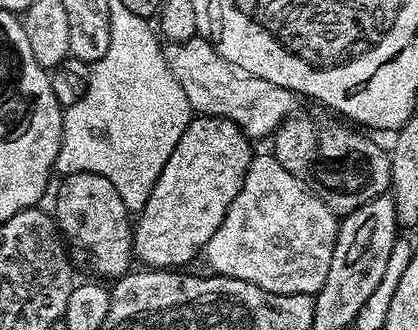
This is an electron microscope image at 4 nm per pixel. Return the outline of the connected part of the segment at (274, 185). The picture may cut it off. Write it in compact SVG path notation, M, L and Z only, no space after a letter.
M273 154L255 155L240 194L206 243L204 257L210 263L209 271L219 276L252 282L272 294L314 296L328 278L339 223L336 213L301 180L288 174Z

